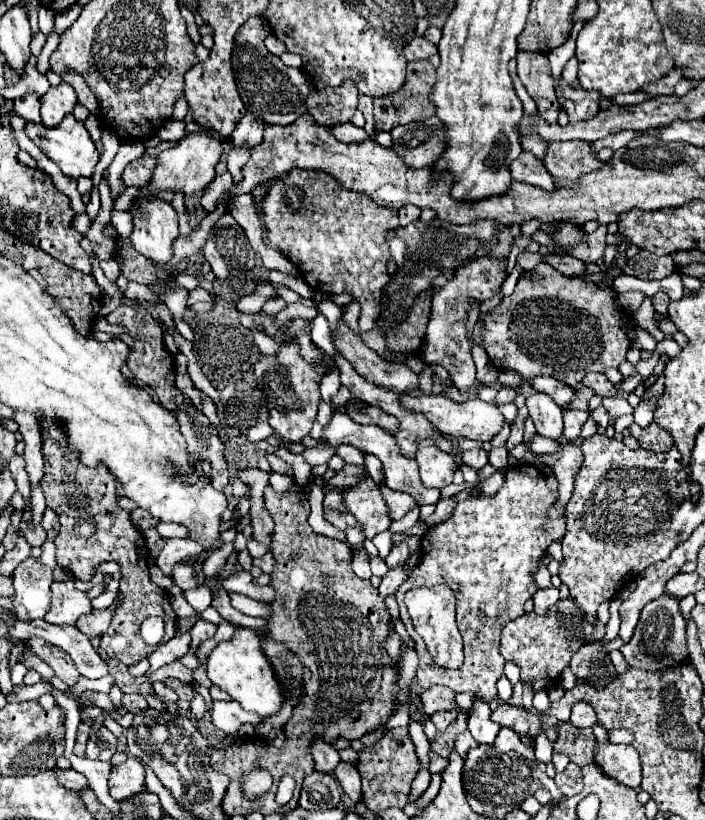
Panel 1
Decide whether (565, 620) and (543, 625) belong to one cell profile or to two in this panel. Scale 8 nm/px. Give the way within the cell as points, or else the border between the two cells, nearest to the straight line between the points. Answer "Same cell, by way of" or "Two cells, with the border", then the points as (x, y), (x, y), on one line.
Same cell, by way of (554, 624)

